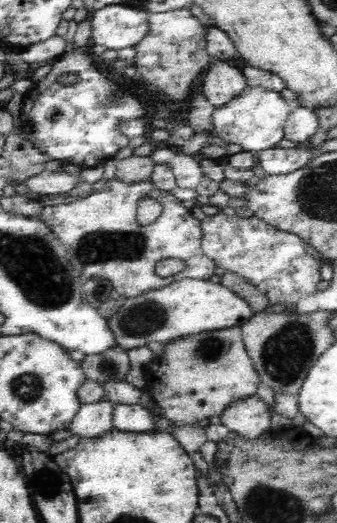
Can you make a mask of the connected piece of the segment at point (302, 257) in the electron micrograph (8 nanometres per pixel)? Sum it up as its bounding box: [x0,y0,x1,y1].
[201,212,321,308]

